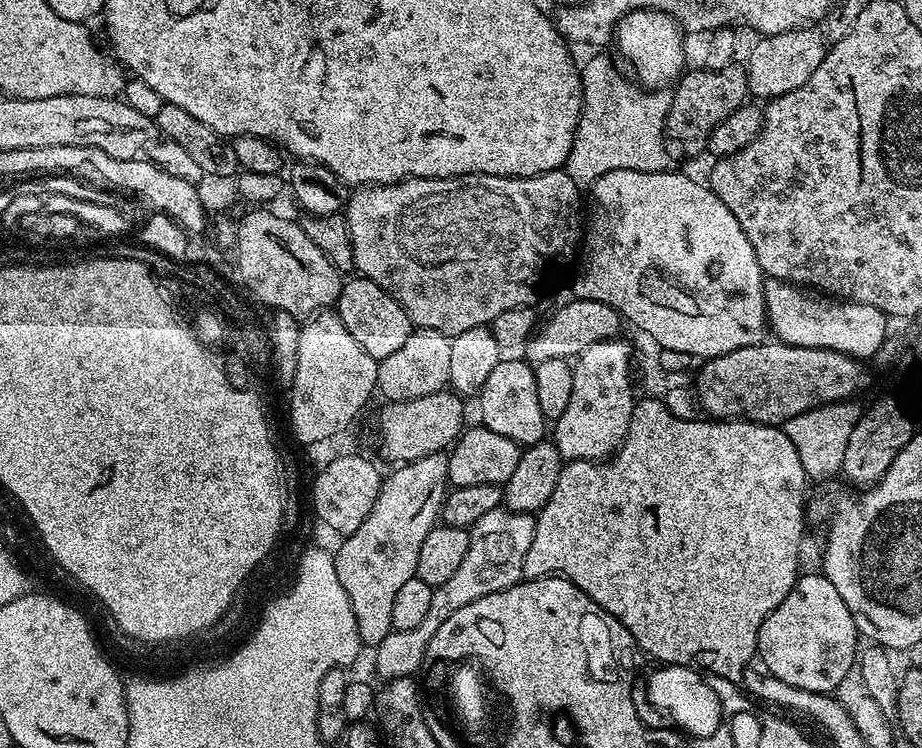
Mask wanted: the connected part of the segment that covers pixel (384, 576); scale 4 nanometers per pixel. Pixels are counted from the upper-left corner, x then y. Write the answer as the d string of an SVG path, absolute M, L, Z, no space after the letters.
M435 452L426 458L418 458L417 460L409 460L401 463L392 473L385 475L380 482L378 490L378 498L374 498L374 506L370 506L370 514L366 514L366 518L362 521L362 526L358 526L358 530L354 530L354 534L343 537L339 542L340 549L335 549L336 557L336 573L338 574L338 582L342 582L342 590L346 590L346 598L350 598L350 606L354 610L354 618L358 626L358 634L361 641L365 645L378 646L388 637L389 632L393 631L392 627L392 611L394 610L394 598L398 595L398 590L402 590L405 582L410 582L410 578L416 575L416 567L418 566L418 549L422 546L422 538L426 538L426 534L430 534L430 530L436 527L438 517L442 512L442 505L446 495L446 481L448 478L448 452Z

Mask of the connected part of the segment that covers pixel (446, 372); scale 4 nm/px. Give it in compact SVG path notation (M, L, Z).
M416 328L402 342L402 347L394 350L376 366L376 387L385 401L413 400L426 394L443 392L449 387L451 339L438 330Z

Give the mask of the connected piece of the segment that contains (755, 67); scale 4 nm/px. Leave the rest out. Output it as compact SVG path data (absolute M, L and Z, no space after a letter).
M816 26L795 28L782 34L760 36L757 44L748 52L748 91L753 97L771 98L781 96L790 90L798 90L818 70L826 51L824 36Z

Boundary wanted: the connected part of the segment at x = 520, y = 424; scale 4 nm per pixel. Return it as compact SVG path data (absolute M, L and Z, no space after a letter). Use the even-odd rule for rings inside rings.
M501 358L480 387L479 423L494 430L494 434L502 434L502 438L510 438L516 444L527 446L545 439L546 421L538 402L538 385L534 383L535 367L523 358L512 359L516 358Z

